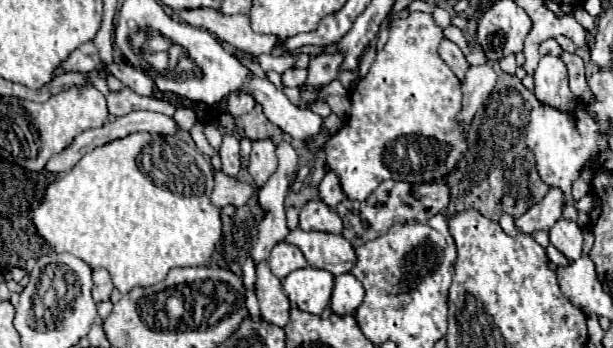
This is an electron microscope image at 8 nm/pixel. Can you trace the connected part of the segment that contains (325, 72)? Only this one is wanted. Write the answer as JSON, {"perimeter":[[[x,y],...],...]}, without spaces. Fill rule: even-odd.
{"perimeter":[[[336,43],[328,45],[322,55],[318,55],[310,61],[306,83],[308,85],[322,85],[322,81],[332,81],[334,77],[338,77],[338,61],[342,61],[342,57],[338,57]]]}

